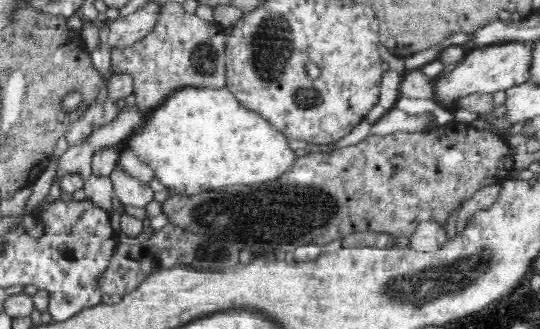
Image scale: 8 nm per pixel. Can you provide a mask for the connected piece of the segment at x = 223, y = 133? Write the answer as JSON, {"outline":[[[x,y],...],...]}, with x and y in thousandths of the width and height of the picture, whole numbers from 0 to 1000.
{"outline":[[[348,264],[330,274],[330,280],[319,286],[317,295],[307,298],[298,322],[293,322],[274,343],[270,377],[259,383],[259,389],[237,419],[230,447],[248,453],[267,489],[278,495],[281,514],[285,514],[289,532],[293,532],[293,550],[307,565],[307,571],[320,584],[341,587],[343,593],[367,590],[385,578],[411,578],[430,568],[430,559],[481,559],[481,553],[496,553],[496,547],[506,550],[537,517],[544,498],[544,486],[550,480],[548,462],[541,456],[541,444],[537,444],[537,419],[504,380],[496,362],[478,347],[478,340],[452,325],[419,264],[409,271]]]}

